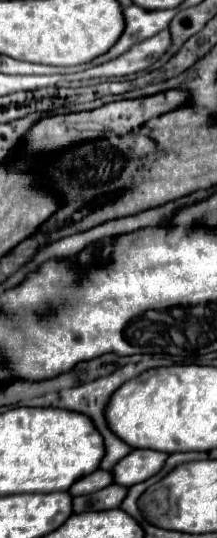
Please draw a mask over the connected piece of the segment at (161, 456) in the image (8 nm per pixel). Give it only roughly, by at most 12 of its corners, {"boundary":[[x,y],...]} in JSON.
{"boundary":[[132,449],[112,469],[114,483],[130,487],[156,475],[166,453]]}

